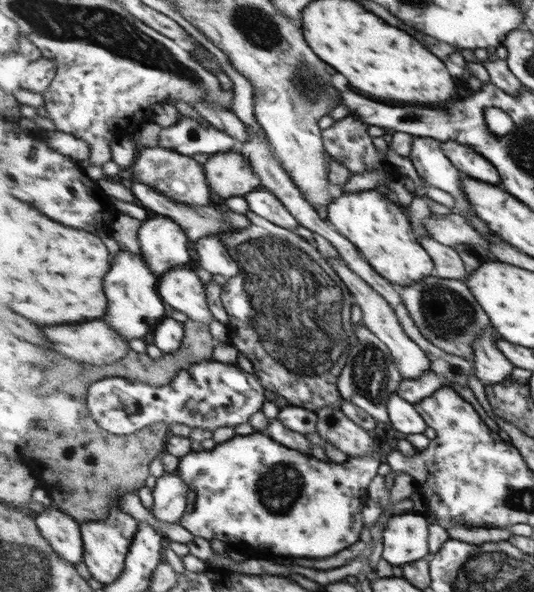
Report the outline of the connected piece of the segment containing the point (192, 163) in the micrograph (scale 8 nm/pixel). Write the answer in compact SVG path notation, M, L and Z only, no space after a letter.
M141 150L127 174L139 182L157 188L161 193L178 202L196 206L207 206L209 203L213 203L216 197L208 183L203 166L204 164L195 161L191 156L174 152Z

